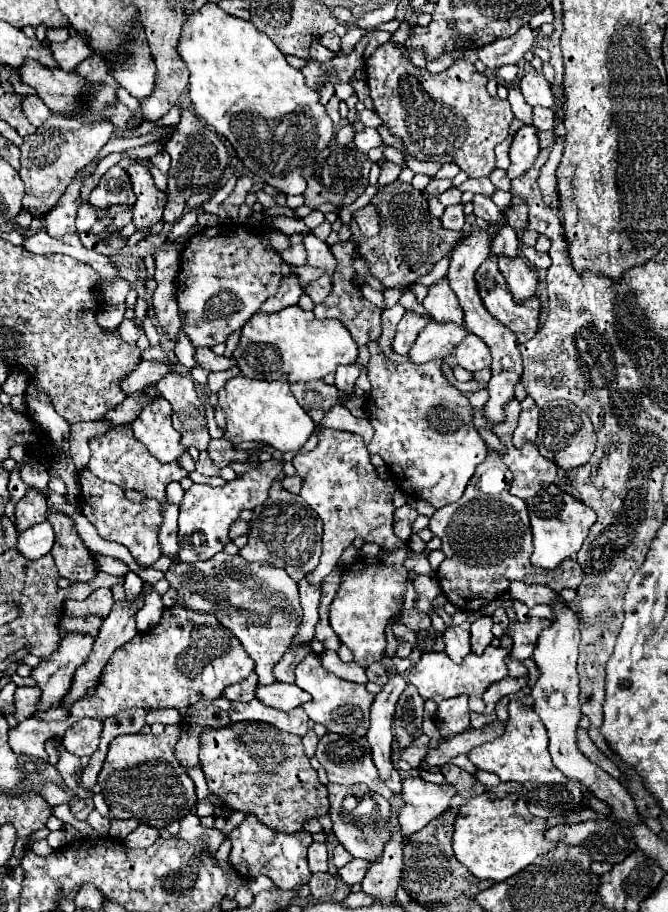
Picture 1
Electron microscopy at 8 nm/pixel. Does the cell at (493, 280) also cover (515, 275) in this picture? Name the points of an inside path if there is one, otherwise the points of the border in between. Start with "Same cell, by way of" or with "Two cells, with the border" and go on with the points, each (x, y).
Two cells, with the border (499, 257), (498, 268), (506, 279), (506, 284), (516, 304), (523, 304), (526, 300), (536, 296)

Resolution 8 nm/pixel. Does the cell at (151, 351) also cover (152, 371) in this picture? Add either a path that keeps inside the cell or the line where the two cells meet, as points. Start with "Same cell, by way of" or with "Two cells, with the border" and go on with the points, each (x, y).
Two cells, with the border (143, 359), (149, 361), (163, 362), (166, 364), (171, 363)

